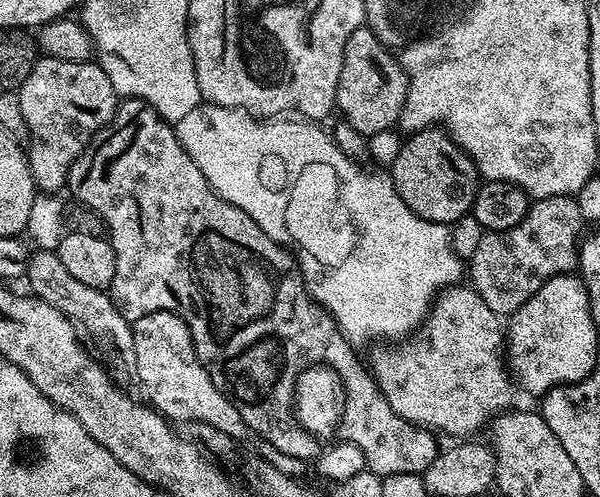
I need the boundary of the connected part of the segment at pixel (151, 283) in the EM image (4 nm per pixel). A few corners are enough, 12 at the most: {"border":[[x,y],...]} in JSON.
{"border":[[123,98],[66,187],[102,215],[127,321],[174,311],[258,439],[303,461],[298,375],[342,379],[341,438],[421,475],[297,259]]}

